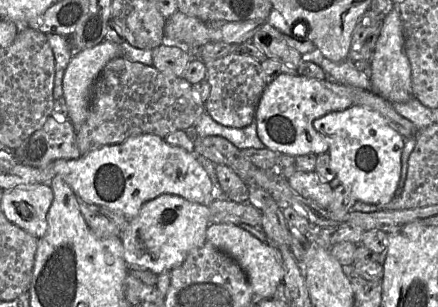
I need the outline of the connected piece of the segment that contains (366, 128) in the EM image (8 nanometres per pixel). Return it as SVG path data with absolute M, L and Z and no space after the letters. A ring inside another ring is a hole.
M353 104L345 110L329 112L315 119L313 127L328 144L336 177L356 200L382 205L395 197L401 176L401 154L405 139L380 113Z

